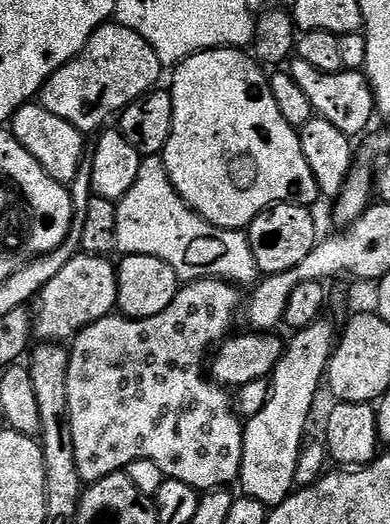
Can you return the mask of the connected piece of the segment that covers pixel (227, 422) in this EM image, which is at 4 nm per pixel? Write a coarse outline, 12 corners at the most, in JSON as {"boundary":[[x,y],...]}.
{"boundary":[[180,285],[70,343],[84,484],[153,460],[238,479],[245,422],[209,377],[245,298]]}

